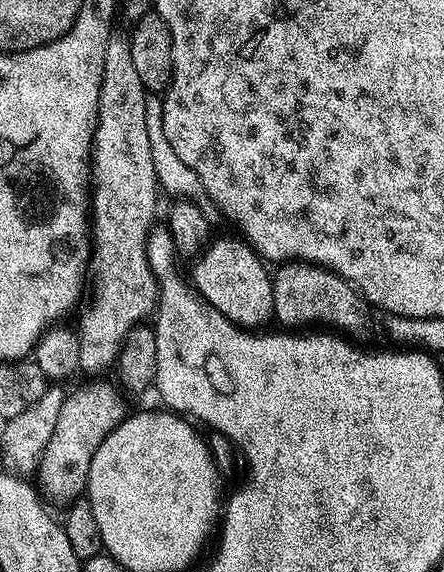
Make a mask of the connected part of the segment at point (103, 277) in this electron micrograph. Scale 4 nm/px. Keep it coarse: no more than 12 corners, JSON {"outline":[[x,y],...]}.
{"outline":[[131,47],[103,55],[80,372],[154,316],[159,186]]}

